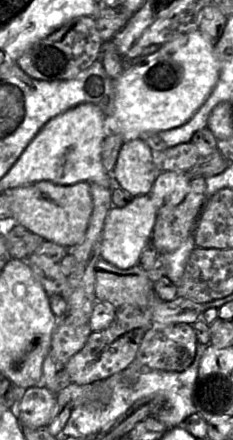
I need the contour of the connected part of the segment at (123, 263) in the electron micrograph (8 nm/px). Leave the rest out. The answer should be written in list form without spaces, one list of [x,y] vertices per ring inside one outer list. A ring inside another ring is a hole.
[[[149,195],[134,197],[124,208],[112,207],[104,221],[100,247],[101,259],[120,269],[139,265],[140,255],[150,240],[156,216],[157,209]]]

